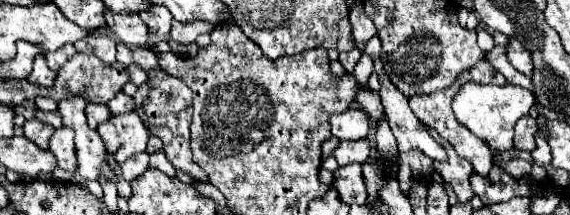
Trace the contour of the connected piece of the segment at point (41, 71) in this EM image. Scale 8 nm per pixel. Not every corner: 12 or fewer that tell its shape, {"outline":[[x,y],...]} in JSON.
{"outline":[[38,56],[34,70],[28,76],[30,84],[52,86],[56,72],[52,72]]}

